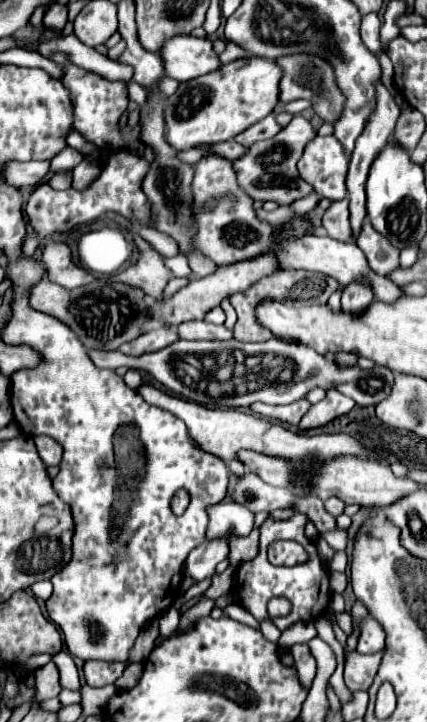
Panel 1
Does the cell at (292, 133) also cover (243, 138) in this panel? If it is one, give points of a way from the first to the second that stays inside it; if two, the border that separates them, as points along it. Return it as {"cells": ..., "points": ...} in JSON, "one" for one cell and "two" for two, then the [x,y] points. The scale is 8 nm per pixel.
{"cells":"two","points":[[247,148],[251,147],[252,145],[255,145],[258,141],[272,139],[272,137],[275,137],[283,128]]}

